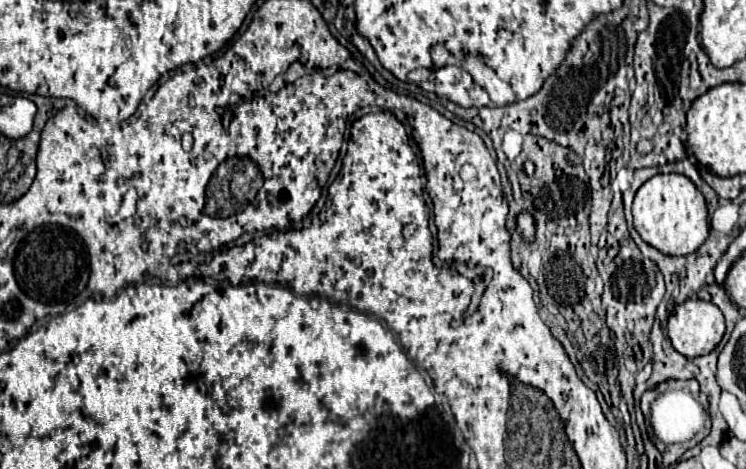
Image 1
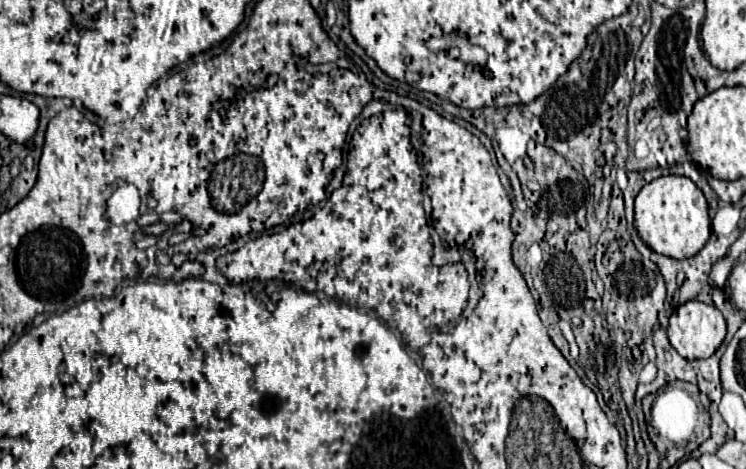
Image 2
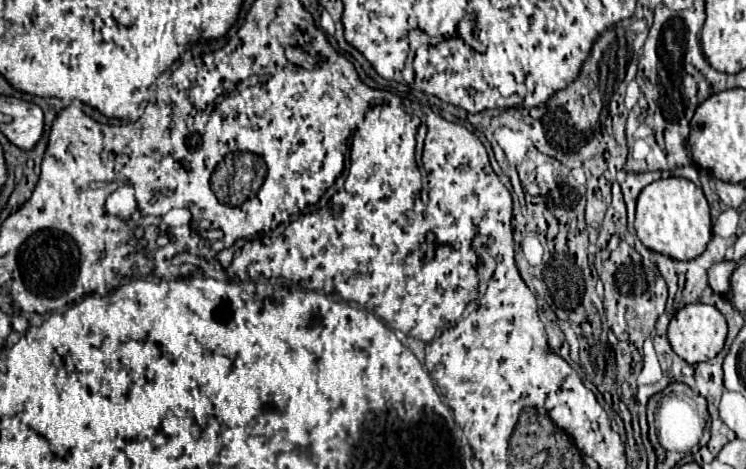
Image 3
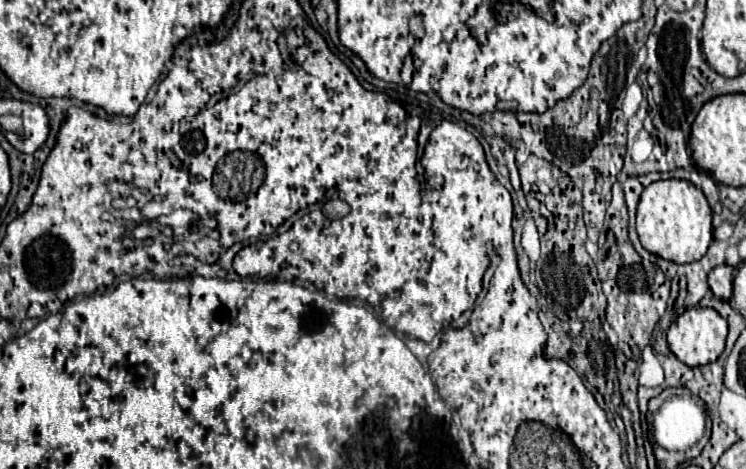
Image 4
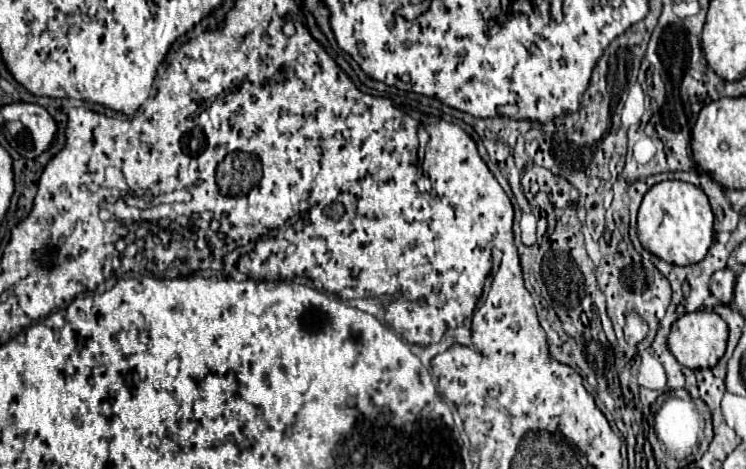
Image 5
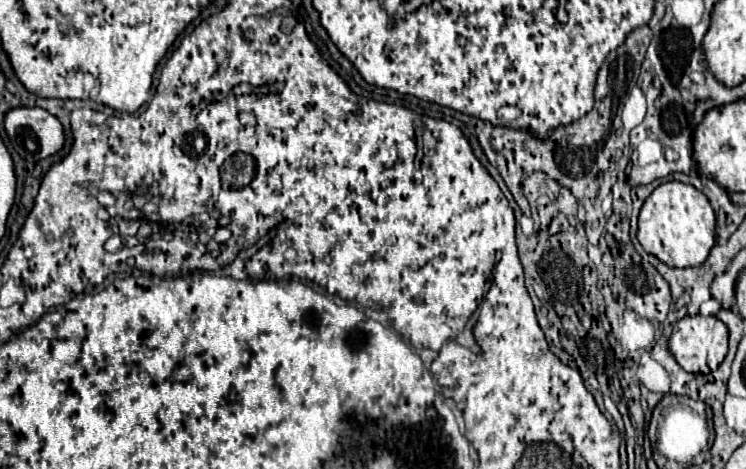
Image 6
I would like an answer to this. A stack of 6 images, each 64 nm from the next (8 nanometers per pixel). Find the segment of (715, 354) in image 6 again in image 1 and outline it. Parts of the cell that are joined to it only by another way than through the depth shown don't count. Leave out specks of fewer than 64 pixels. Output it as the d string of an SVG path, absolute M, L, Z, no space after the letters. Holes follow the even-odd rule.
M688 298L670 314L666 330L680 354L688 358L704 356L722 340L724 316L712 302Z

